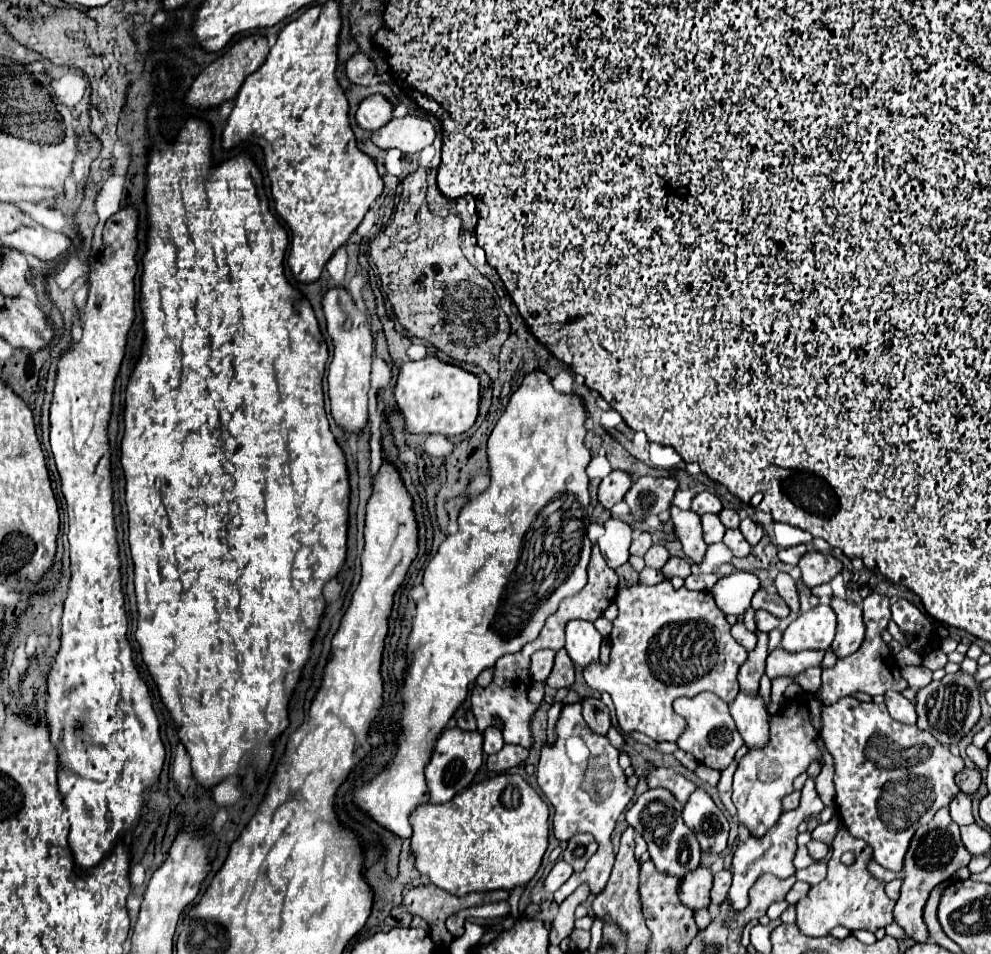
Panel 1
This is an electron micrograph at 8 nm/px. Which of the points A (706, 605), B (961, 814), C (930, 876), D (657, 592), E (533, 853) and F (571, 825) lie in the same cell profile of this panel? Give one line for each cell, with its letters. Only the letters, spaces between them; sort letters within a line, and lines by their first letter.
A D
B
C
E
F

